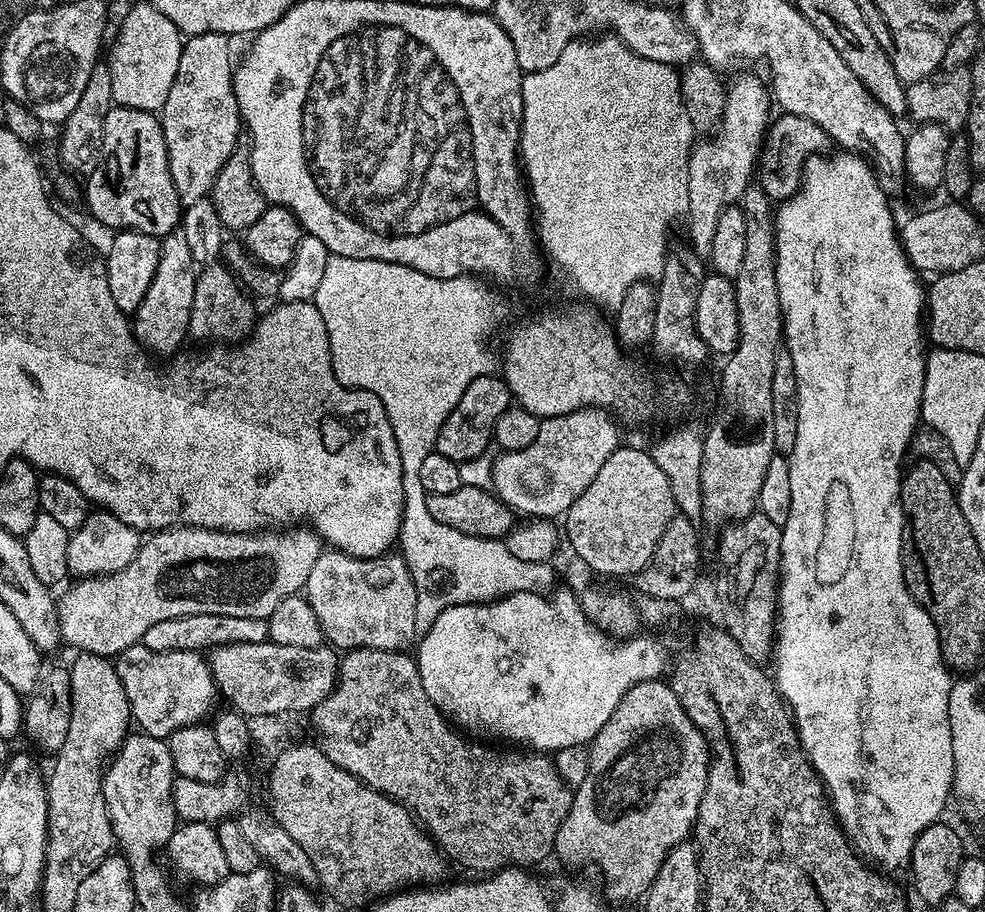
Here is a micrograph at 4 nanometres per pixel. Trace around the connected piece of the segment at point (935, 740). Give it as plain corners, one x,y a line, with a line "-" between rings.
840,150
837,153
837,156
829,155
827,158
820,154
809,156
806,163
804,163
804,178
800,181
799,192
795,192
789,200
783,201
774,212
776,218
776,286
778,288
778,302
780,303
780,318
784,322
782,344
790,354
790,362
794,366
794,378
796,379
796,386
798,388
798,434
794,438
794,446
788,456
788,465
790,466
790,518
786,518
786,522
780,528
780,538
778,541
780,546
779,600
776,608
775,641
771,652
770,672
774,677
774,683
777,692
780,694
780,699
787,704
792,723
796,725
796,733
800,739
800,748
808,756
808,761
812,763
812,769
820,775
820,781
824,783
824,790
832,805
832,811
839,823
840,829
844,831
852,847
856,849
857,853
869,865
875,866
877,869
907,869
912,859
912,847
918,838
918,834
922,834
922,830
926,830
926,826
937,823
943,817
940,815
943,814
944,807
948,804
948,795
953,795
953,780
955,778
950,718
947,716
950,690
954,680
952,676
948,677
950,675
950,669
944,663
944,656
940,652
940,643
938,642
938,630
934,626
930,614
926,614
926,610
922,610
919,602
908,593
908,587
904,581
904,564
900,560
902,546
904,545
904,511
902,510
902,502
900,501
900,482
902,479
900,459
903,456
907,457
909,455
909,444
912,436
918,431
918,425
921,423
920,407
922,406
924,361
926,359
926,347
924,348
924,344
926,345
926,288
923,283
920,285
921,277
918,275
916,269
912,267
911,262
908,261
908,255
904,252
904,245
900,243
898,220
896,224
895,218
892,217
892,208
888,205
889,193
880,185
880,181
876,179
876,174
871,163
865,157
863,160
862,157
856,156
860,154
853,154
848,150

